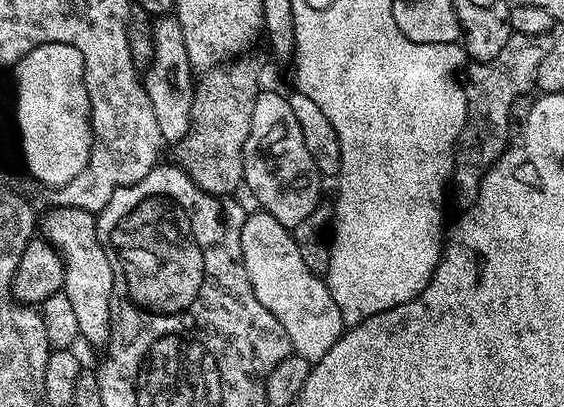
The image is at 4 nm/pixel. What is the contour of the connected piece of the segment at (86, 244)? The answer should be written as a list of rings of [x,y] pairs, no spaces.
[[[49,207],[49,212],[42,216],[42,236],[49,244],[53,244],[64,259],[64,286],[62,291],[70,298],[74,315],[78,317],[80,340],[88,344],[107,345],[112,335],[114,319],[114,270],[112,259],[106,254],[100,236],[96,232],[96,216],[86,210],[77,208]]]

